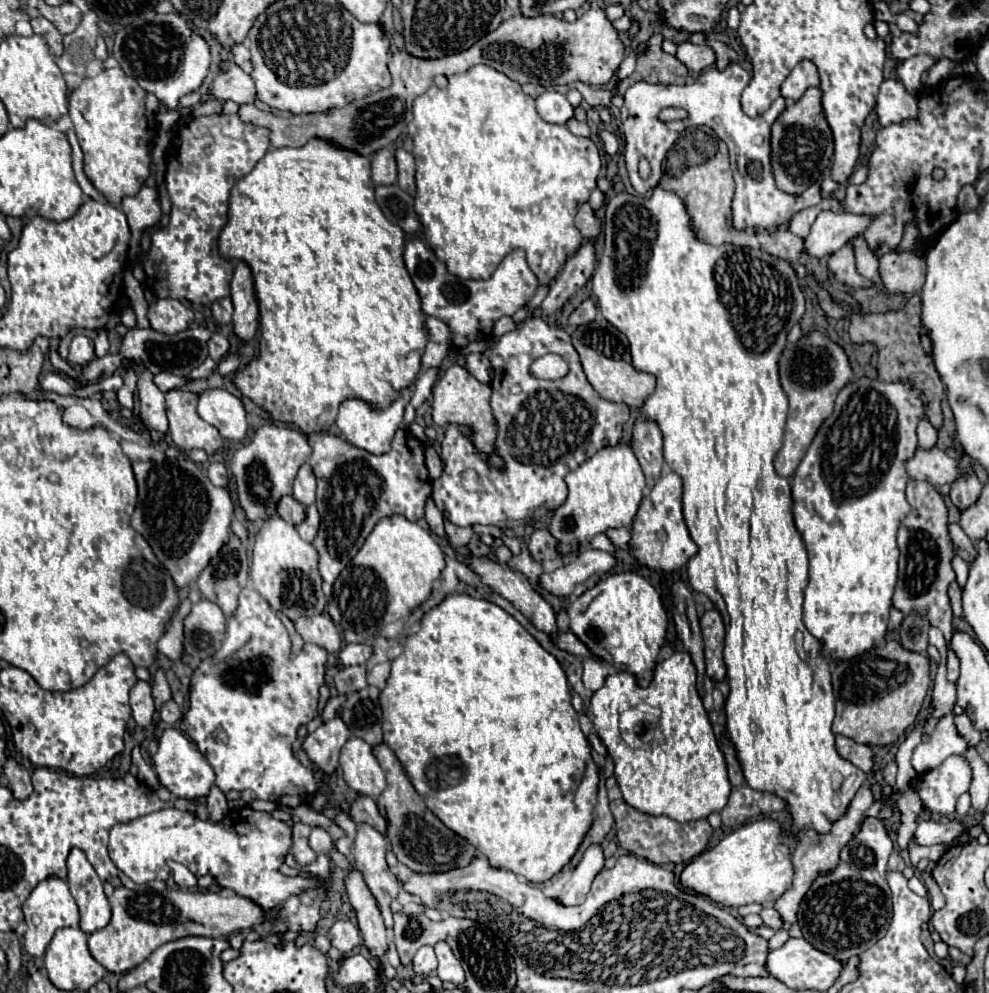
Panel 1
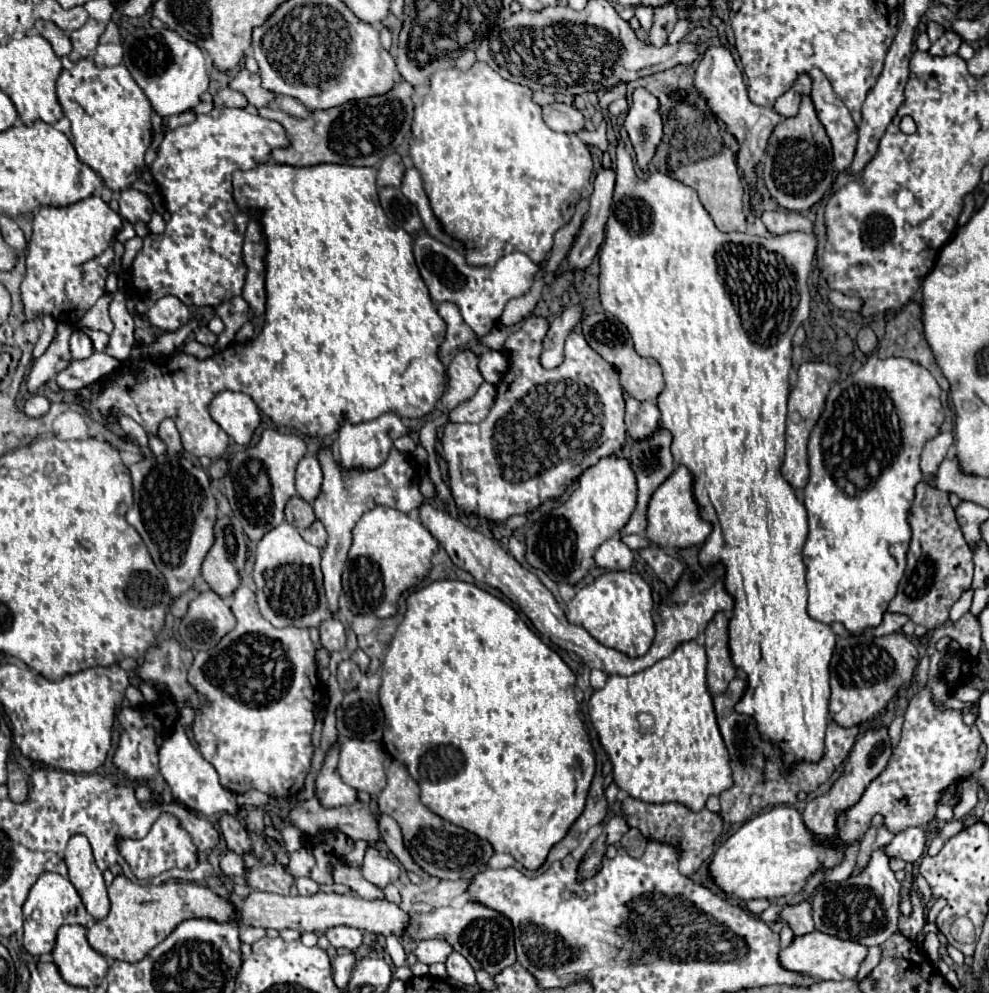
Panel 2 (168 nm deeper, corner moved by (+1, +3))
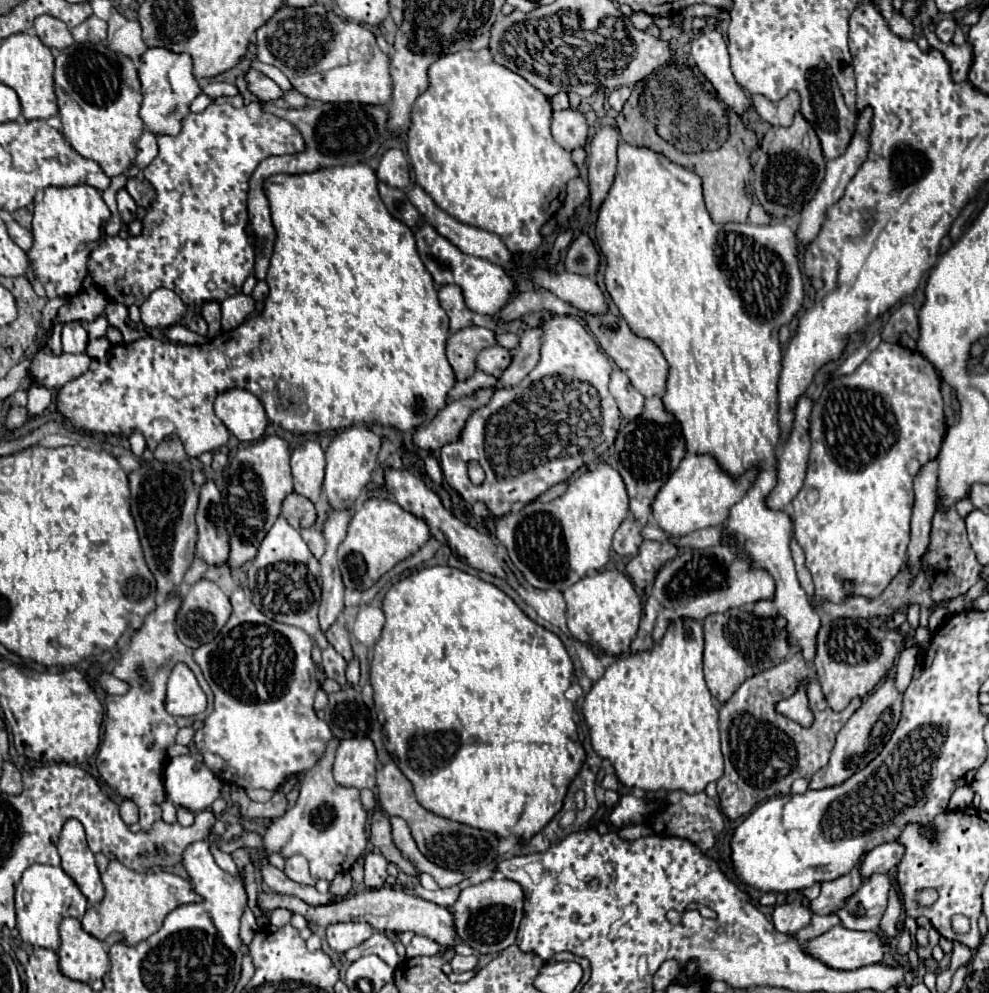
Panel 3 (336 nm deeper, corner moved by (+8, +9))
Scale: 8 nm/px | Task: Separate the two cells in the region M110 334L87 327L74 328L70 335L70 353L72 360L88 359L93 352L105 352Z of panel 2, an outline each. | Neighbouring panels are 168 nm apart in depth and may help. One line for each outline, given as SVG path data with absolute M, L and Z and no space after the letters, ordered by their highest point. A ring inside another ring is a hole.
M79 327L79 330L86 333L89 339L91 339L94 352L105 352L107 345L109 344L110 334L97 329L88 329L87 327Z
M74 328L72 335L70 335L70 353L72 360L88 359L93 355L94 348L91 339L79 328Z

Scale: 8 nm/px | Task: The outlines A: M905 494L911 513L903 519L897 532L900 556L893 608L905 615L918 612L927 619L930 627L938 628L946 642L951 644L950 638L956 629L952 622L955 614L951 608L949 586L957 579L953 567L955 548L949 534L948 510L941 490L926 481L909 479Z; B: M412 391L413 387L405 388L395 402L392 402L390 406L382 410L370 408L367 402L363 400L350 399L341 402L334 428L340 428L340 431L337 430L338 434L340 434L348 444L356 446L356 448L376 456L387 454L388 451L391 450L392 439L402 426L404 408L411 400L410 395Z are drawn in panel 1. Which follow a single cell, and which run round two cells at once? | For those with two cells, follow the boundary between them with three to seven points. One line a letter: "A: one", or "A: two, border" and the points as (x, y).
A: one
B: one

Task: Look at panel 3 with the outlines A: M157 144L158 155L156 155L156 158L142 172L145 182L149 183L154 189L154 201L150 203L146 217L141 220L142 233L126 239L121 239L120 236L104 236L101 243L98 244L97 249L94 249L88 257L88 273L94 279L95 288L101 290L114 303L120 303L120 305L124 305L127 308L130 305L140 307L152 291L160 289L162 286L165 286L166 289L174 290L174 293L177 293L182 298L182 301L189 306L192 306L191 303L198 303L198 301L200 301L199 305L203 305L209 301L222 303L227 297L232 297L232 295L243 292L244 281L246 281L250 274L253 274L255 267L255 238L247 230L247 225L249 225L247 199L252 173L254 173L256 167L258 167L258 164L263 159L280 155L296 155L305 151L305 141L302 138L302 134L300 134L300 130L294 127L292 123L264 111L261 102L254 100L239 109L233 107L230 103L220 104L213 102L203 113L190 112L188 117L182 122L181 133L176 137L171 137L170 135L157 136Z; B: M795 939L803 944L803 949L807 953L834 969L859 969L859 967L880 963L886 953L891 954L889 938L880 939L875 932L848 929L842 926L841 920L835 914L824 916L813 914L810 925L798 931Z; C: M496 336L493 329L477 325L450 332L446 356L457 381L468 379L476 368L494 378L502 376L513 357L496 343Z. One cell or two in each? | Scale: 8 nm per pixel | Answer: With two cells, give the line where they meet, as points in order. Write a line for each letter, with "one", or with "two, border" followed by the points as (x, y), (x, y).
A: one
B: two, border (840, 924), (835, 924), (803, 944)
C: two, border (497, 344), (487, 346), (477, 356), (475, 360), (477, 367)

